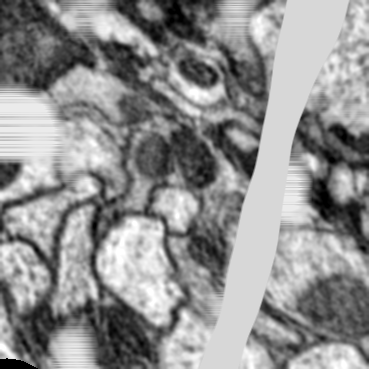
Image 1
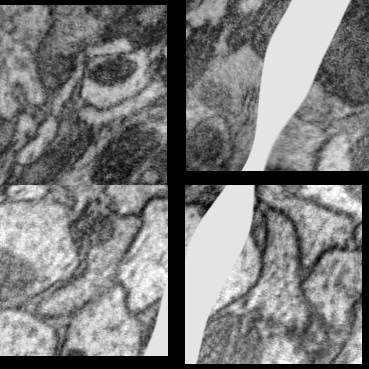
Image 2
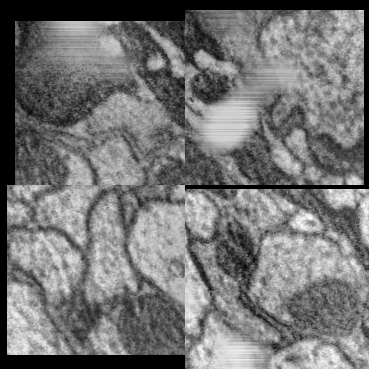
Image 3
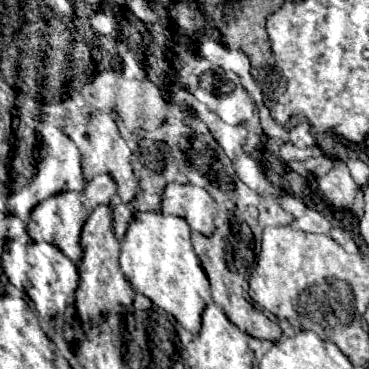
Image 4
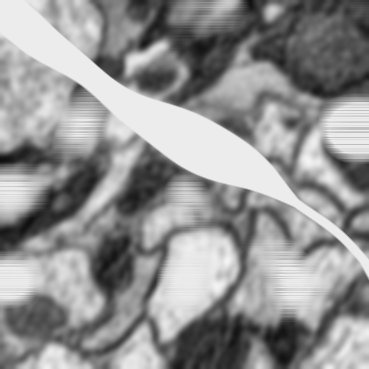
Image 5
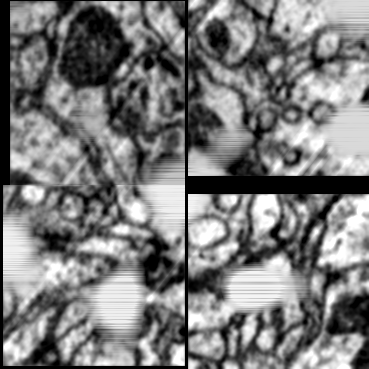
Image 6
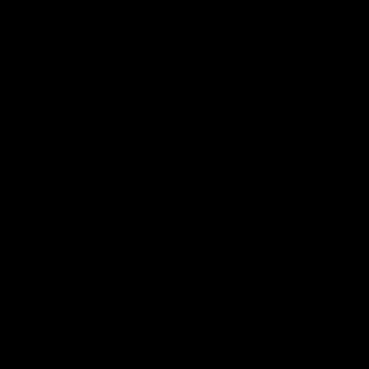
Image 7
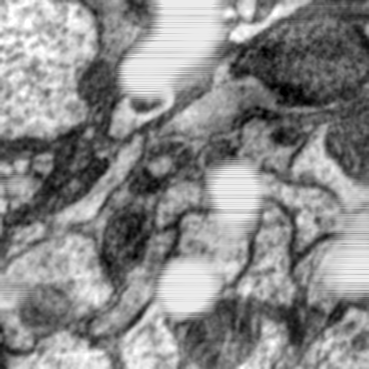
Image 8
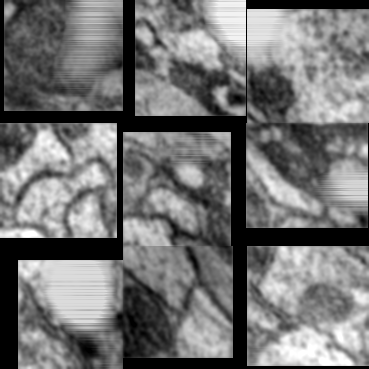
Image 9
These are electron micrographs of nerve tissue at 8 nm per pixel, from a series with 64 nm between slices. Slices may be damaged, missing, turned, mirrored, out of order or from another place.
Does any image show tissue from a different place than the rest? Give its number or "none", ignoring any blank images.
6

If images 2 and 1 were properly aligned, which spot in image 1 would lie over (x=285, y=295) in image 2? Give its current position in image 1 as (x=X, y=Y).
(x=68, y=285)

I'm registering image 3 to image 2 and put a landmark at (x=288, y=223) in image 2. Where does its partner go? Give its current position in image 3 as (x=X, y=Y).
(x=100, y=205)

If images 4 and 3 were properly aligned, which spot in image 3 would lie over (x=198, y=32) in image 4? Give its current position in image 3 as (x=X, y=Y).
(x=192, y=42)

